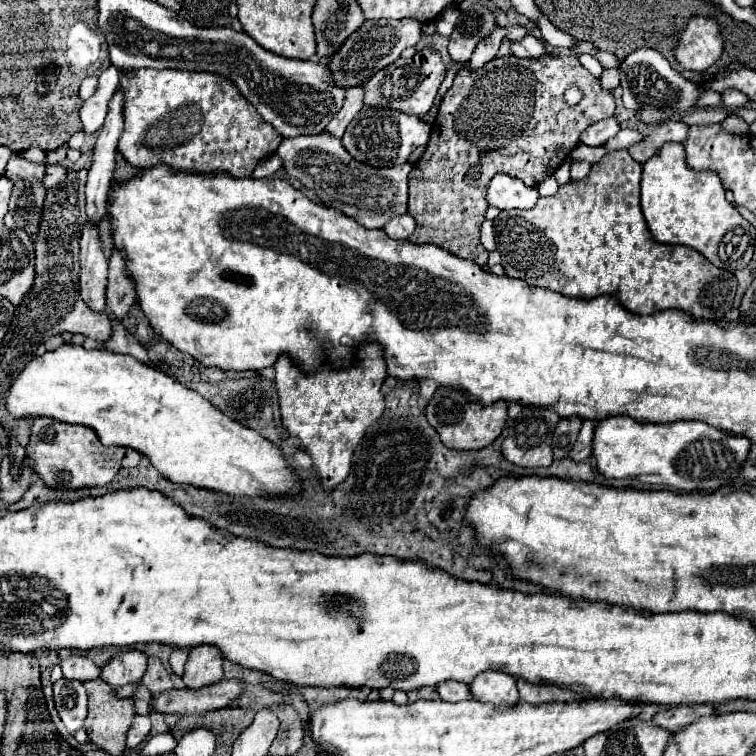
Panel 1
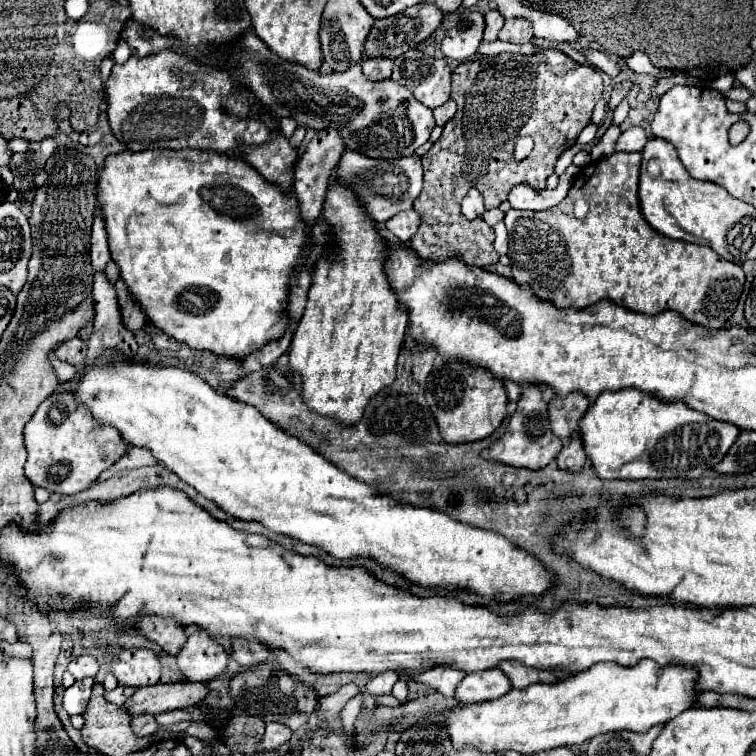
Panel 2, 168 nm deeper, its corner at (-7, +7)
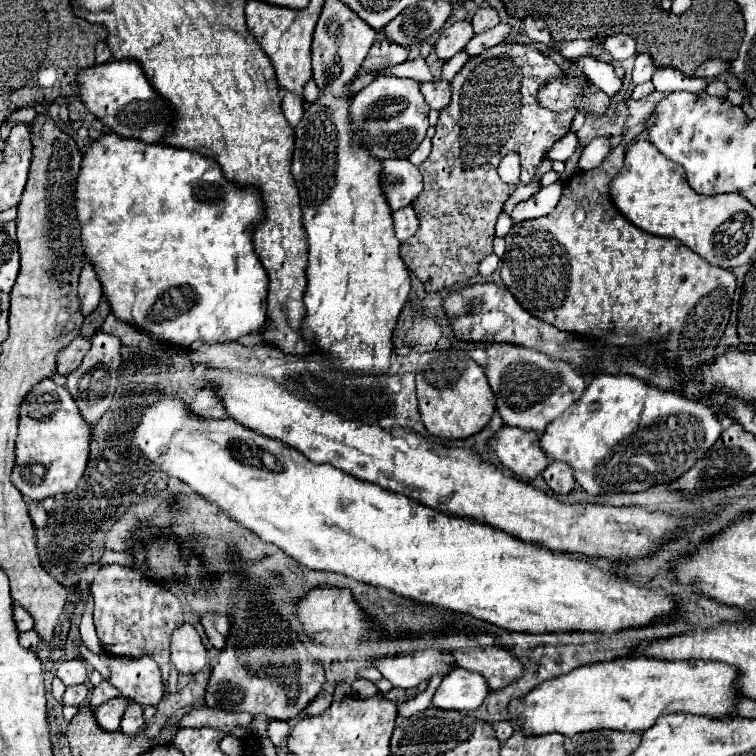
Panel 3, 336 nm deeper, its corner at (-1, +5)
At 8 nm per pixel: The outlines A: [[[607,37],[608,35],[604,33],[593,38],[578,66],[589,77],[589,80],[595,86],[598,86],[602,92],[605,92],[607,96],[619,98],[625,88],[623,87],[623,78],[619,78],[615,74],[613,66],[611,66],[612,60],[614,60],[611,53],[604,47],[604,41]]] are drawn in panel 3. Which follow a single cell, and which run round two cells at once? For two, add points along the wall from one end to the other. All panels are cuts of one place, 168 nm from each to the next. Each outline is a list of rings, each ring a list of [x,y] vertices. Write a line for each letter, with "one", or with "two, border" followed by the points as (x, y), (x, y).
A: two, border (583, 57), (590, 56), (610, 65)

